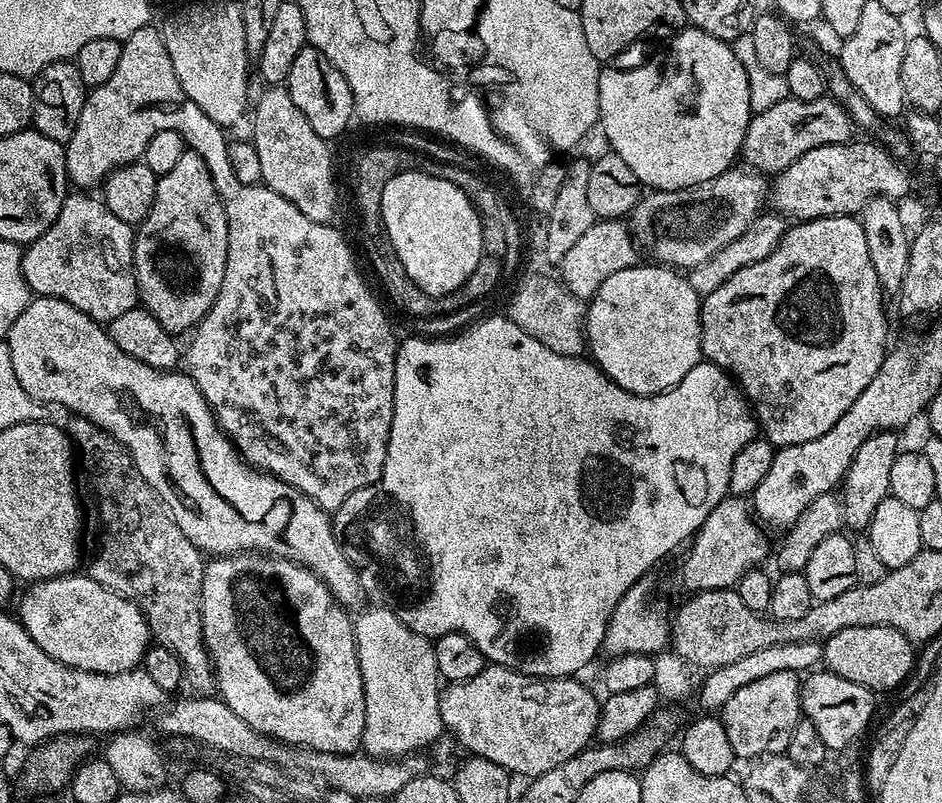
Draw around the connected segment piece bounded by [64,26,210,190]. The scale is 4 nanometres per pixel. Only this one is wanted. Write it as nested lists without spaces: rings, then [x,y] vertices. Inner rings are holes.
[[[159,27],[134,30],[122,43],[122,58],[118,58],[114,74],[85,95],[78,126],[74,126],[74,134],[66,141],[64,157],[68,178],[80,190],[92,190],[116,168],[137,163],[144,155],[146,142],[150,142],[158,130],[191,134],[210,128],[206,114],[202,114],[202,110],[190,102],[186,90],[182,90]]]

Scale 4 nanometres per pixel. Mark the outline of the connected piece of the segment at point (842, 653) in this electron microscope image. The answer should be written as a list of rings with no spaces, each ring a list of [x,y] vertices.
[[[850,626],[827,637],[822,644],[822,664],[827,671],[858,682],[858,686],[866,686],[876,694],[887,688],[898,689],[912,674],[913,663],[913,641],[890,626]]]

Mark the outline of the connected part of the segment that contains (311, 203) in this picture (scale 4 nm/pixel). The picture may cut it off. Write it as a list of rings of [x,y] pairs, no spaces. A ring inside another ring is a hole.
[[[268,86],[263,90],[265,92],[257,100],[255,97],[254,107],[250,112],[250,120],[252,116],[250,139],[254,150],[258,150],[258,162],[262,166],[261,181],[270,190],[282,194],[282,198],[298,206],[298,210],[302,210],[306,218],[319,224],[327,224],[336,212],[336,198],[338,198],[338,191],[333,187],[336,175],[331,174],[328,167],[329,158],[334,156],[333,149],[330,149],[329,141],[314,134],[314,126],[310,126],[310,122],[306,122],[306,114],[302,114],[302,110],[294,106],[294,98],[290,98],[287,87]]]

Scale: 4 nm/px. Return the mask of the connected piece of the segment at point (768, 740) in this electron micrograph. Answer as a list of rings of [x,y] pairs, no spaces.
[[[779,672],[766,678],[758,678],[758,682],[750,682],[750,686],[742,686],[730,702],[722,709],[722,719],[726,726],[726,738],[730,738],[730,746],[737,758],[748,759],[748,762],[766,756],[778,756],[787,753],[790,746],[790,734],[794,734],[796,724],[802,718],[800,710],[800,680],[795,672]]]

